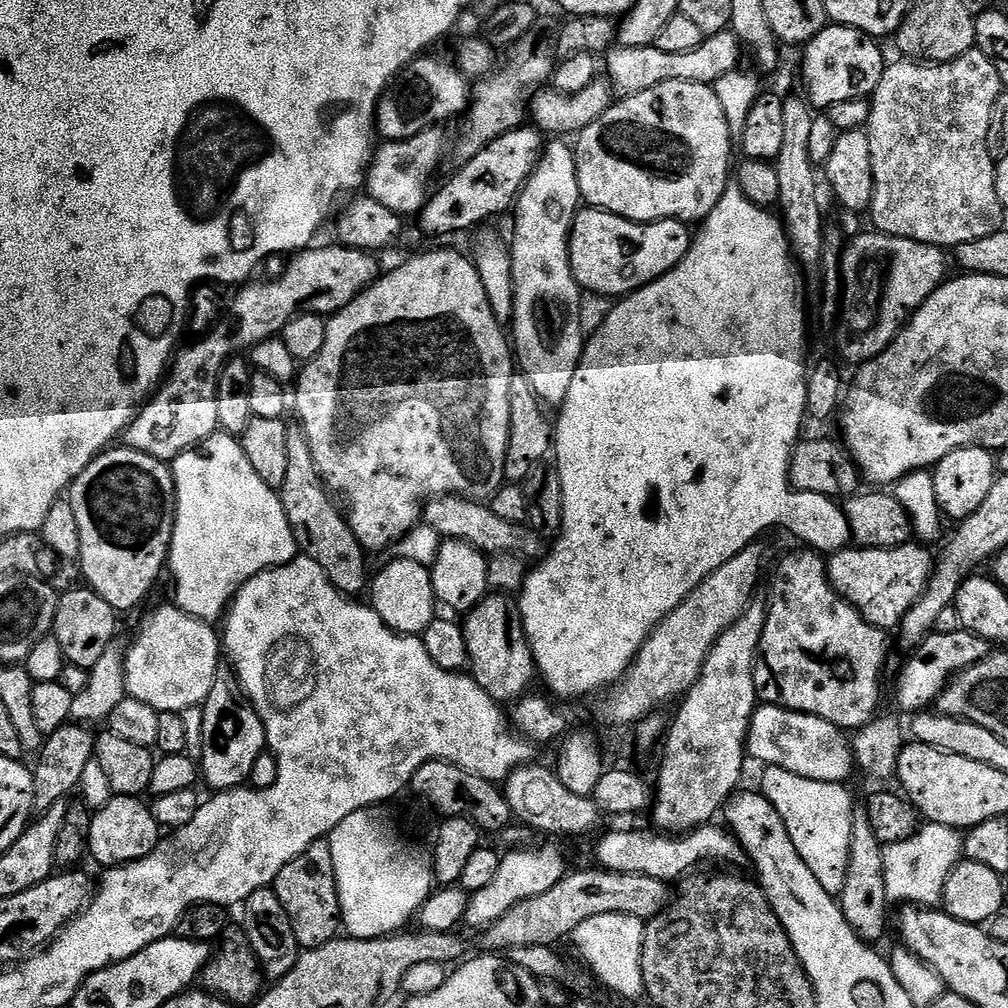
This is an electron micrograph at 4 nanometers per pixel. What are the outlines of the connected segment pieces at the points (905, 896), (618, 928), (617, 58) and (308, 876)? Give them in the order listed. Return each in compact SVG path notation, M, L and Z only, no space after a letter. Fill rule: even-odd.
M925 823L917 831L916 835L908 840L903 840L897 844L889 844L884 849L884 873L886 874L886 890L889 901L899 903L904 906L936 906L943 901L944 883L946 878L954 870L954 866L959 864L964 855L964 837L959 831L950 826L941 824ZM911 860L920 860L920 865L908 864Z
M604 914L588 918L572 935L579 954L596 972L597 978L614 993L624 998L643 997L641 950L644 948L645 923L630 915Z
M729 30L713 36L706 36L698 50L689 50L686 54L665 54L655 46L641 48L621 48L613 46L608 49L607 79L621 97L642 94L662 82L698 82L715 85L718 78L731 76L737 71L736 63L740 60L742 45L736 33Z
M327 839L315 840L305 852L298 854L298 858L286 862L274 887L278 902L282 902L282 910L286 910L286 918L290 918L290 926L294 926L294 938L300 943L301 949L317 948L337 939L342 928L340 899L334 874L334 858L330 854Z

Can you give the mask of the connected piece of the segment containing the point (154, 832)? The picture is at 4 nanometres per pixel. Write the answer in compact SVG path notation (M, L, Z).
M113 795L106 806L95 809L88 838L88 852L101 864L101 869L116 868L119 864L141 860L159 846L162 839L160 823L154 818L151 807L144 802L135 796Z

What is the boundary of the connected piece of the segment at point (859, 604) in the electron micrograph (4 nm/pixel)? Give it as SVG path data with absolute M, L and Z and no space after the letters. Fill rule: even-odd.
M909 542L897 548L861 548L849 546L840 552L832 552L827 557L828 581L834 586L834 590L848 604L852 604L875 628L892 630L899 625L900 620L910 610L910 606L926 590L929 578L932 577L934 567L933 553L928 553L923 543Z

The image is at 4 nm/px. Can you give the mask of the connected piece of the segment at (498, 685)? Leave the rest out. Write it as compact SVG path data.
M492 592L485 596L478 606L474 606L463 617L464 650L466 661L472 669L470 675L473 680L490 694L490 698L501 706L511 705L529 691L532 679L537 679L536 659L532 656L532 647L528 645L528 639L524 633L524 619L520 617L520 605L511 595L503 592Z

